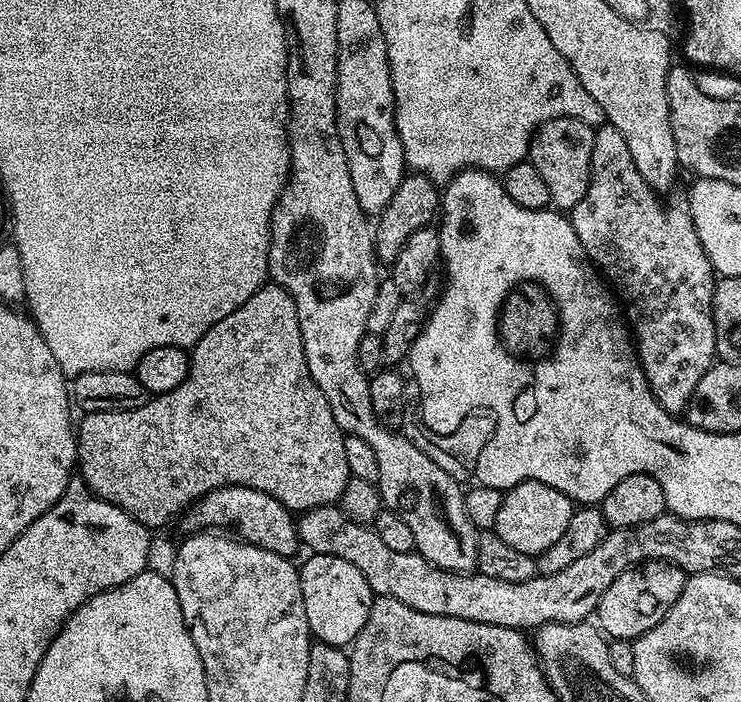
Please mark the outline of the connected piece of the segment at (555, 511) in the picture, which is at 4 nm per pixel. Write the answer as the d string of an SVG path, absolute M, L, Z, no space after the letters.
M527 480L504 492L494 531L506 546L514 546L514 550L522 550L522 554L537 557L562 538L573 511L573 500L562 494L562 490L554 490L554 486L546 486L537 480Z

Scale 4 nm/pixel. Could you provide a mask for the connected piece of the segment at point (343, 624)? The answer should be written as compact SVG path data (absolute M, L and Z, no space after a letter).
M312 554L307 558L298 571L309 633L321 644L339 648L351 645L362 626L366 626L366 618L370 618L374 599L370 582L366 582L362 570L346 562L346 558L334 558L330 554Z

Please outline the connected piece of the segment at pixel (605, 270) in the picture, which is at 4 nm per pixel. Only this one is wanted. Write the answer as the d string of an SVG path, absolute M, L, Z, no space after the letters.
M612 124L599 125L594 131L588 189L582 202L570 210L574 234L578 234L578 242L582 242L588 259L599 269L626 309L626 320L634 337L640 365L644 367L654 398L658 398L662 410L684 414L698 382L702 382L702 374L711 370L717 359L712 317L712 295L717 277L712 271L710 258L706 258L706 250L702 250L702 242L698 242L687 207L680 203L664 208L659 199L663 200L644 181L642 174L638 174L638 166L634 166L634 158L630 158L630 150L626 150L626 138L622 138Z

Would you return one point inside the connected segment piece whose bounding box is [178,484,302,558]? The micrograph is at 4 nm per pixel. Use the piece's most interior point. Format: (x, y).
(263, 522)

